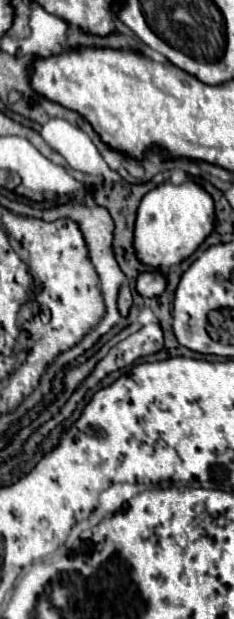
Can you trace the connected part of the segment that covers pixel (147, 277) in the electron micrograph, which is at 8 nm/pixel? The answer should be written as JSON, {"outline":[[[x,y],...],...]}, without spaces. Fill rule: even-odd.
{"outline":[[[153,270],[153,272],[143,272],[139,278],[137,278],[137,292],[143,296],[143,298],[155,298],[159,294],[163,294],[167,286],[167,278],[163,272],[159,270]]]}

